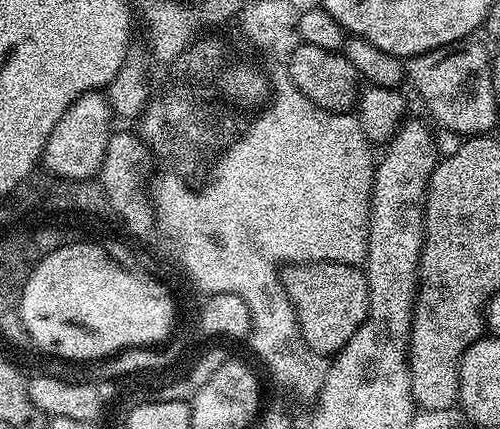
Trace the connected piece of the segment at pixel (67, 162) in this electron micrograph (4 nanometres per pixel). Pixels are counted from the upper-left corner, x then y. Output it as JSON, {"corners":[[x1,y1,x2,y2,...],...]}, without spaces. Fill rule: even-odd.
{"corners":[[101,90,86,91,56,121,56,129,46,138,46,147,42,150,41,166,47,167,49,174,59,179,93,180,99,174,104,161,112,132,110,126,112,112,107,96]]}

